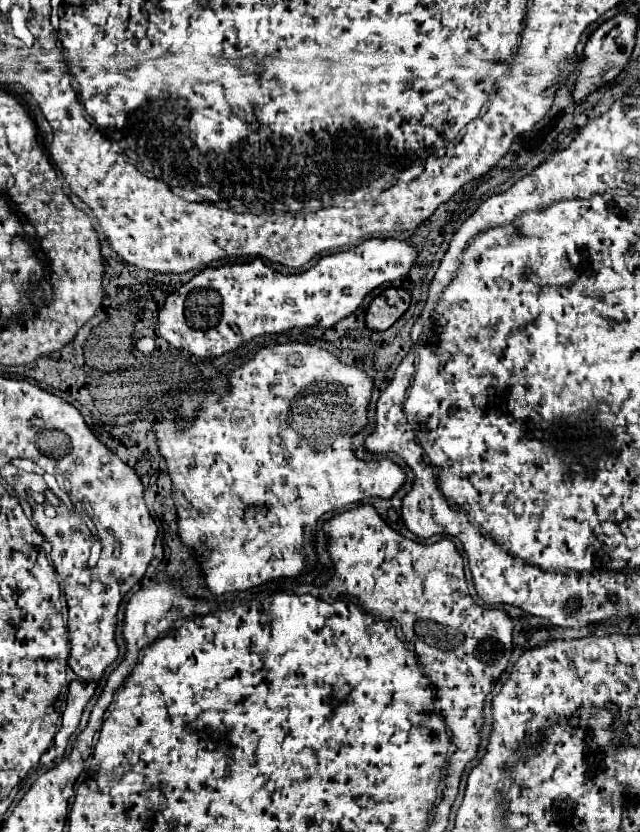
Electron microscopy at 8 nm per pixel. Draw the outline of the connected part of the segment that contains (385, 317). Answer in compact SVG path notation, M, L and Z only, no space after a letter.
M389 287L385 289L381 295L377 295L373 299L373 303L367 309L367 327L373 331L385 331L389 329L411 305L411 293L405 289L397 289L397 287Z

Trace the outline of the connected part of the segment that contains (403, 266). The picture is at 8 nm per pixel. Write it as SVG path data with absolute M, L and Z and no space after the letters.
M367 239L355 249L333 253L321 257L317 265L303 273L283 275L261 259L253 259L247 263L227 263L223 267L207 267L199 271L191 281L175 289L167 295L165 303L159 309L159 335L167 339L173 347L185 349L197 357L223 355L241 347L255 335L263 333L283 333L293 327L333 327L339 319L349 317L363 299L383 283L393 283L401 277L407 277L411 267L417 263L419 247L405 239Z

